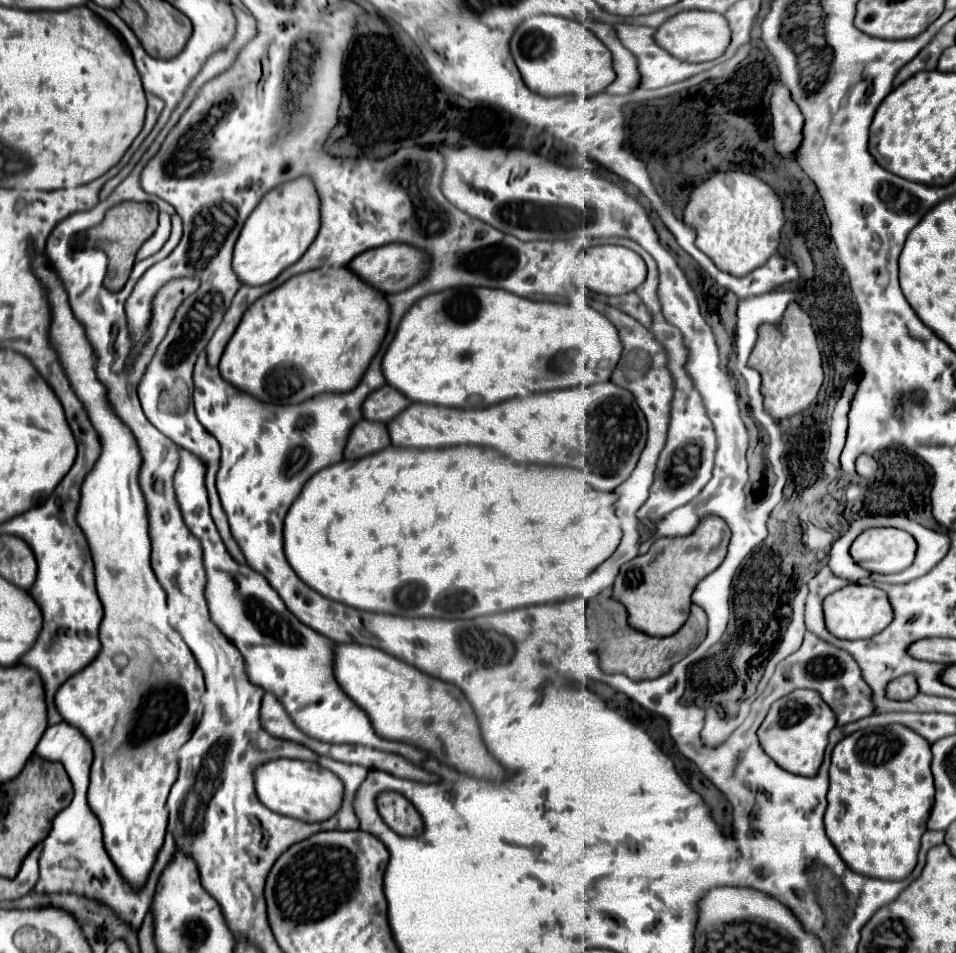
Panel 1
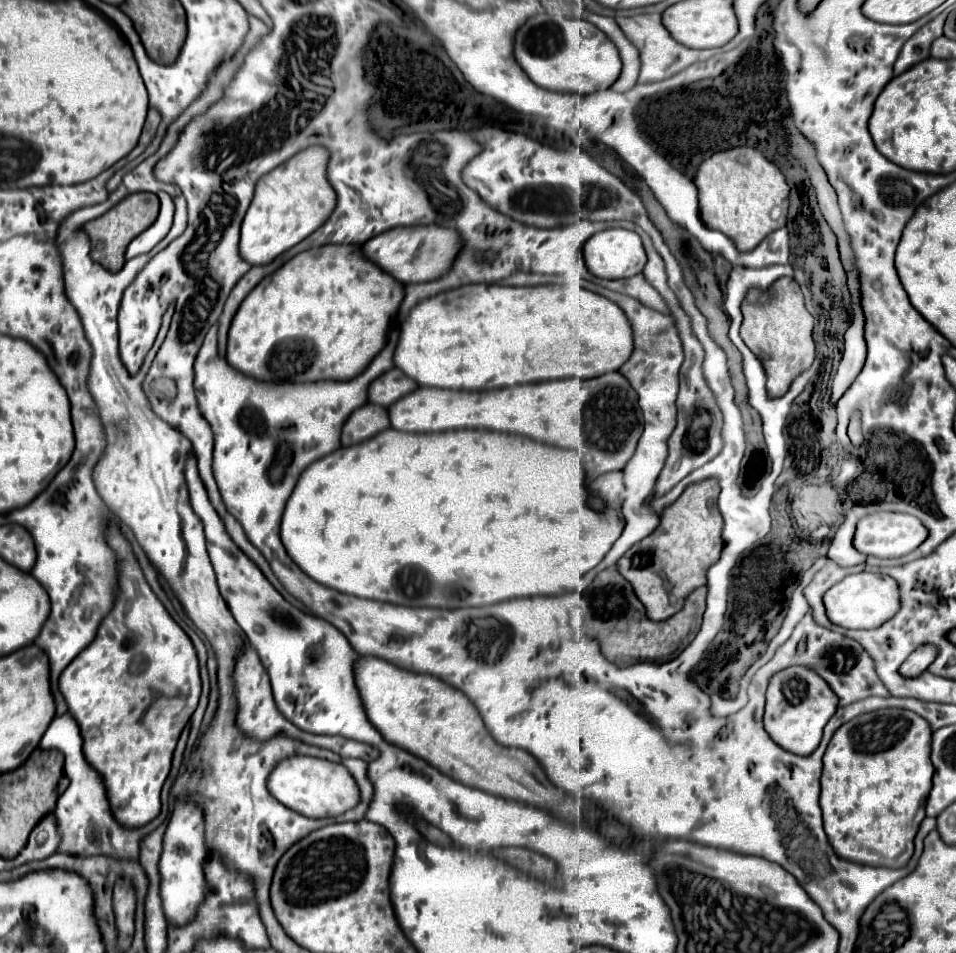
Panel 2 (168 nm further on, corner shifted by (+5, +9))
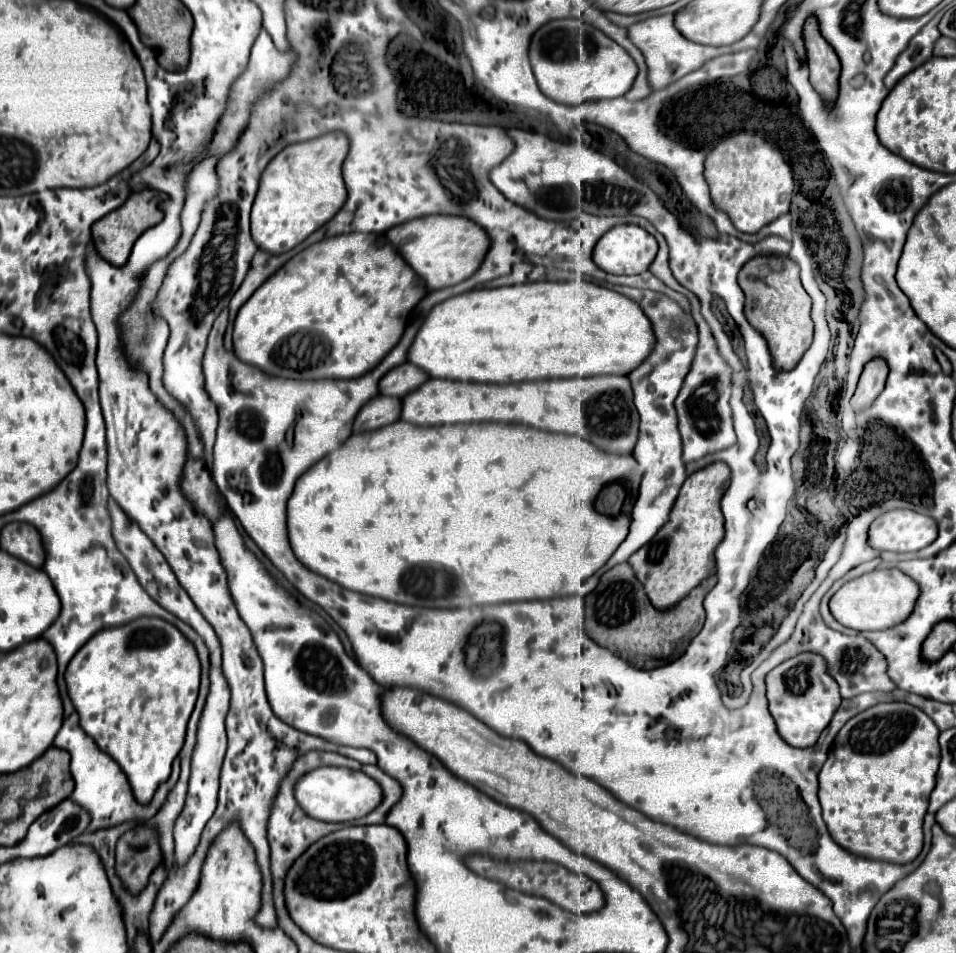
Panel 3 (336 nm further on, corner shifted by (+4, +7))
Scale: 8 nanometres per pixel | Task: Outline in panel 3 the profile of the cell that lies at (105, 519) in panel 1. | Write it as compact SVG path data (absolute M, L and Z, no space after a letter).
M142 616L124 626L112 626L96 632L72 658L64 680L68 696L80 716L82 730L122 768L136 802L148 804L158 786L170 776L172 762L184 746L186 724L198 698L200 660L192 642L166 620Z

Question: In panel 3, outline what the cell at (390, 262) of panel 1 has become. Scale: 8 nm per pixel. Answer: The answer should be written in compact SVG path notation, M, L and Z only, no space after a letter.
M442 214L394 226L386 232L386 238L404 258L404 262L426 282L428 290L448 288L464 278L470 278L488 250L488 236L484 230L480 230L480 226L468 222L468 218Z

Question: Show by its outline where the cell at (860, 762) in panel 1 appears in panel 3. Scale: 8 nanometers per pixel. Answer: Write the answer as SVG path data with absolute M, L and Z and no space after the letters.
M906 702L876 704L846 722L846 726L836 734L834 746L828 752L828 760L818 774L818 798L824 812L824 822L838 846L856 856L892 864L908 864L920 854L922 820L940 764L938 734L940 730L936 724L920 708L914 708Z

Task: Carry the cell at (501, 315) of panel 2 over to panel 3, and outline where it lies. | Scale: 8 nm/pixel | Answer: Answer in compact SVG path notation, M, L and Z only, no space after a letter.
M574 278L568 282L528 282L492 290L470 290L436 304L424 318L410 350L408 362L424 370L430 378L456 382L512 384L526 380L574 378L598 374L632 372L652 350L654 334L650 320L640 306L622 294Z

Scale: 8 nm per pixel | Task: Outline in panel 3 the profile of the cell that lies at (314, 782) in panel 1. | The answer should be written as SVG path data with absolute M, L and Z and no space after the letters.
M320 766L302 774L294 784L294 798L298 806L312 818L322 822L350 822L372 812L380 804L380 786L364 772L338 766Z

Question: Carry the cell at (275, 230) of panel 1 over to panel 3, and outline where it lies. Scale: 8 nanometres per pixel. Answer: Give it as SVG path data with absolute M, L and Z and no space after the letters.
M332 132L302 144L284 148L264 170L252 206L252 240L262 252L284 254L322 228L346 202L342 162L348 154L348 138Z

